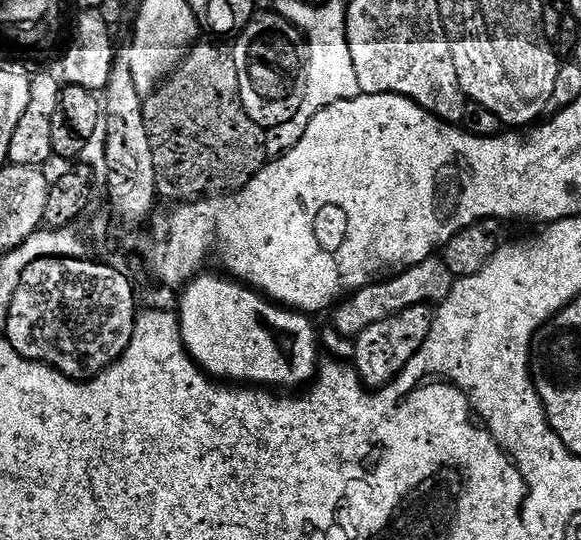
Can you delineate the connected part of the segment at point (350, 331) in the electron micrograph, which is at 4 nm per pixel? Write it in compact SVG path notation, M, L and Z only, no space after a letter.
M431 256L415 267L404 269L388 279L364 285L356 293L350 293L332 310L333 325L343 336L355 339L364 329L371 327L371 323L379 323L379 319L387 319L407 307L444 301L453 289L454 280L447 263L440 256Z

